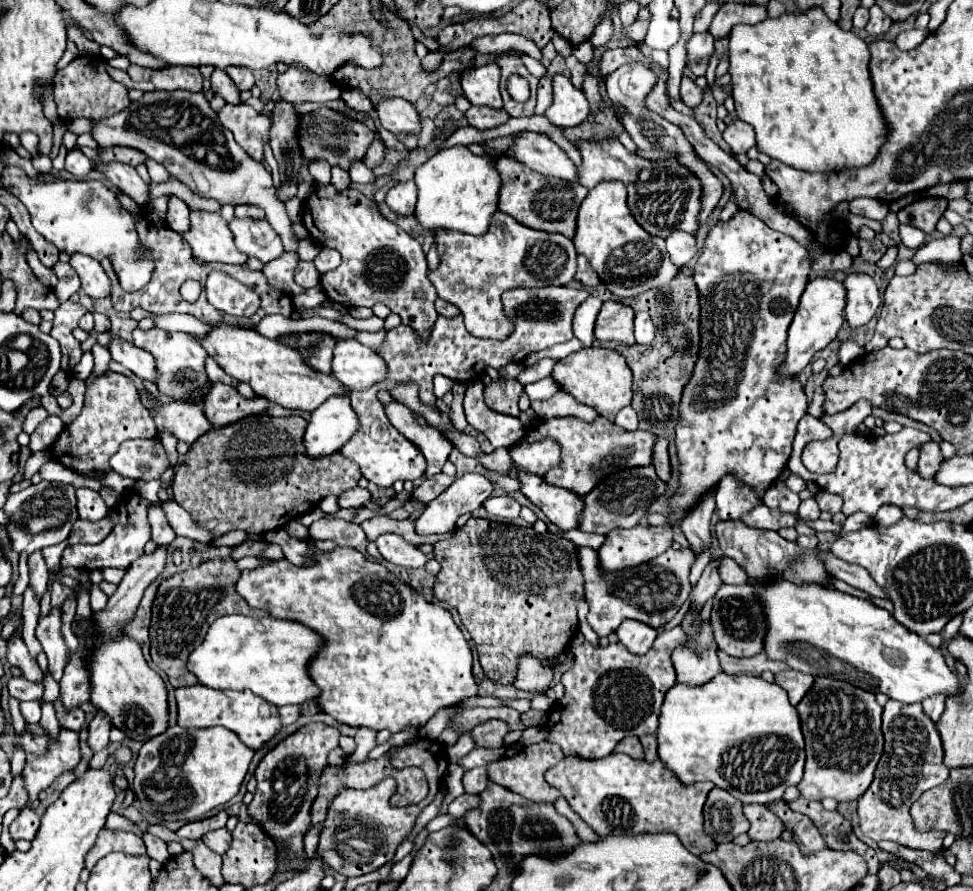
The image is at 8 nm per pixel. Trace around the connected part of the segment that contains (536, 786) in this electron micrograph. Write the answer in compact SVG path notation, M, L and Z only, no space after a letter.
M541 741L541 743L535 743L535 745L529 745L529 747L523 747L515 757L511 759L501 759L501 761L495 761L495 763L489 763L487 769L491 771L491 781L509 789L509 791L515 791L517 795L529 799L529 801L551 801L555 803L561 793L557 789L551 789L549 783L545 781L545 771L553 765L557 765L559 761L563 761L563 751L553 745L553 743L547 743L547 741Z

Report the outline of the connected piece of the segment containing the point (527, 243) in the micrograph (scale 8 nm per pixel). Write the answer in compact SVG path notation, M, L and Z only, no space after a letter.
M501 211L495 213L487 235L475 237L437 229L435 243L439 265L429 269L427 277L437 289L437 297L453 303L461 311L467 331L479 339L507 339L513 333L513 321L503 313L503 291L567 285L577 271L577 251L571 239L529 229Z

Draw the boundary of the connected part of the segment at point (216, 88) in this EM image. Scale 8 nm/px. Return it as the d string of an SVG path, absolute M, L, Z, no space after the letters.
M219 69L213 71L211 89L215 95L221 95L225 99L225 103L241 103L239 89L235 87L235 83L229 79L229 75L225 71L219 71Z

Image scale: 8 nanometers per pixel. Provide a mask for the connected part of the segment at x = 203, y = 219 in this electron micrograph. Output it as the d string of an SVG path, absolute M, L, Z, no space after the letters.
M193 211L191 213L191 231L183 235L191 245L193 255L199 261L219 261L231 265L245 265L247 255L241 253L233 243L233 233L227 227L227 221L219 213Z

